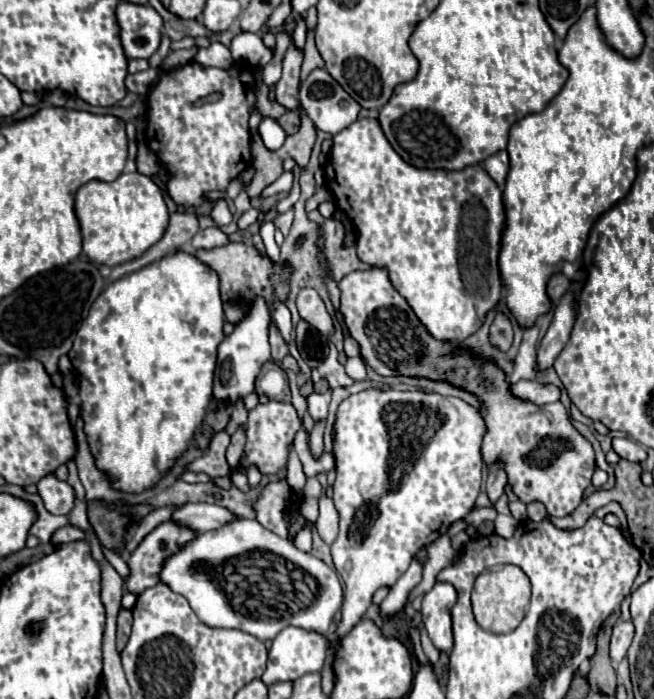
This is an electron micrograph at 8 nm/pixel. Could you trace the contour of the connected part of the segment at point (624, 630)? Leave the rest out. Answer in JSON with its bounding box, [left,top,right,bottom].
[610,621,634,661]

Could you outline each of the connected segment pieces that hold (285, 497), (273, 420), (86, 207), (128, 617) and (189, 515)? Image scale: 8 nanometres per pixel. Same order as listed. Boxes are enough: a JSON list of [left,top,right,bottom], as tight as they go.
[[256,481,292,537],[238,401,302,473],[76,173,168,265],[116,607,132,651],[172,503,236,533]]

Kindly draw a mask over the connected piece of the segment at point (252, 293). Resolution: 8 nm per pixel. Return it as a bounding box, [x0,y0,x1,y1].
[194,243,292,325]

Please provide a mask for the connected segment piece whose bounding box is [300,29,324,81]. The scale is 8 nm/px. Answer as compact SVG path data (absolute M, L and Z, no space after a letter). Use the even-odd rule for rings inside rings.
M308 29L308 37L306 37L306 45L304 45L304 63L302 63L302 73L300 73L302 81L312 69L322 67L322 65L324 65L324 59L320 57L320 53L314 45L314 29Z

